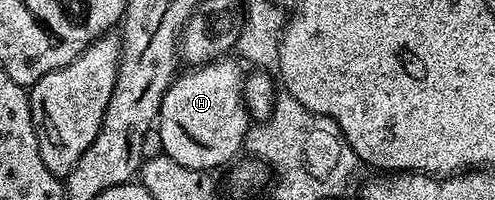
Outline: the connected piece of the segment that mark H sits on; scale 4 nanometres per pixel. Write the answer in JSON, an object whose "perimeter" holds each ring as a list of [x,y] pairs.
{"perimeter":[[[230,57],[215,59],[213,63],[204,63],[193,69],[186,69],[183,75],[181,72],[164,93],[164,101],[158,110],[156,135],[158,131],[158,139],[162,142],[161,154],[176,161],[178,165],[184,165],[196,171],[210,173],[214,171],[213,167],[224,166],[225,168],[235,158],[233,155],[238,150],[240,152],[243,150],[246,132],[252,126],[250,112],[246,110],[246,104],[242,98],[243,82],[244,71],[241,71]]]}

